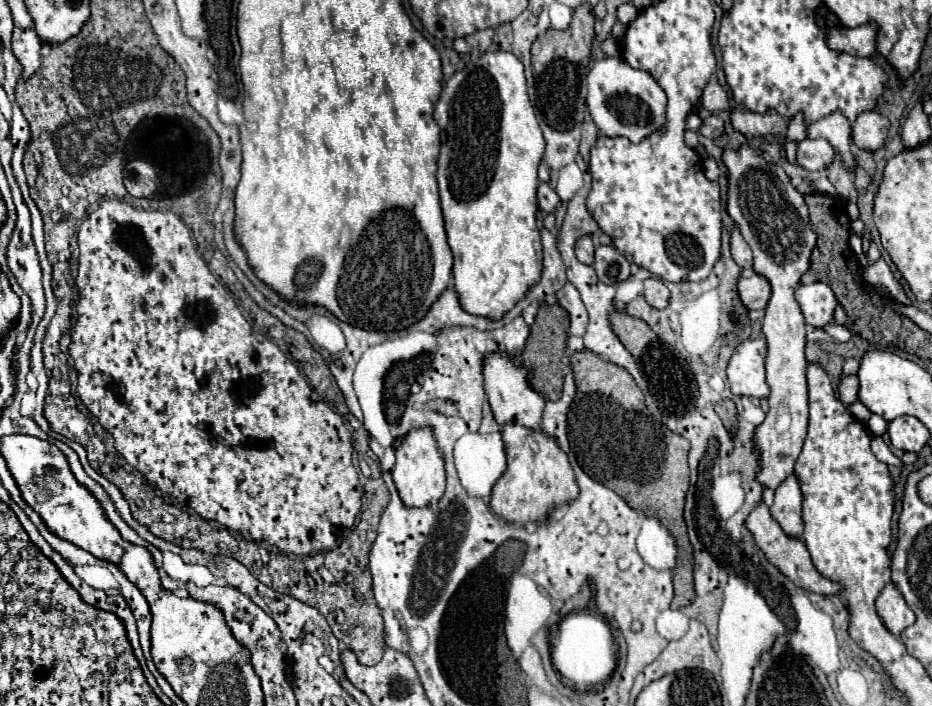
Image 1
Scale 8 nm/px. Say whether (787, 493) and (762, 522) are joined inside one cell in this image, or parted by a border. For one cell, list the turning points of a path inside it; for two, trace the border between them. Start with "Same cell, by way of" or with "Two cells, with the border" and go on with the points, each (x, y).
Two cells, with the border (769, 508), (772, 518), (778, 522), (786, 536), (801, 539)

